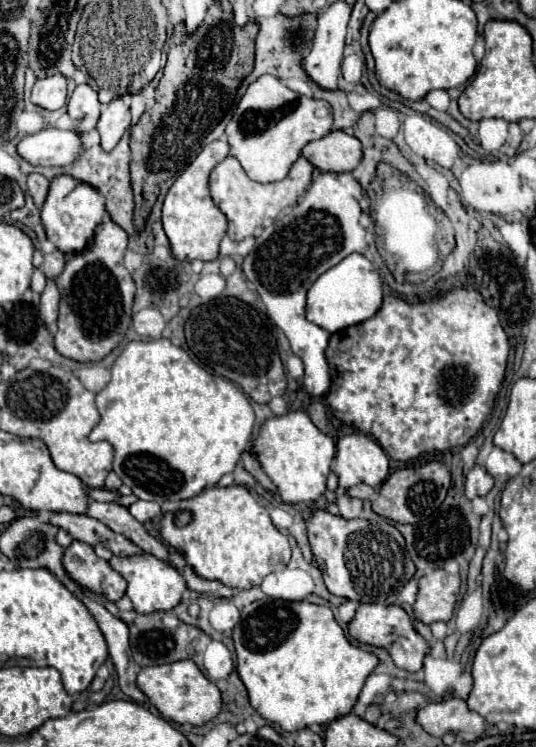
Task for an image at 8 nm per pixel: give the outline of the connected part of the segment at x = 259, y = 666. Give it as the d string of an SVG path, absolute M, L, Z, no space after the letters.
M269 597L253 601L241 611L241 621L233 629L233 643L237 673L247 687L251 705L263 719L281 725L285 731L299 731L313 723L325 725L339 715L347 715L353 709L367 675L379 663L373 653L355 647L345 639L345 633L333 619L329 607L309 601L291 603Z

